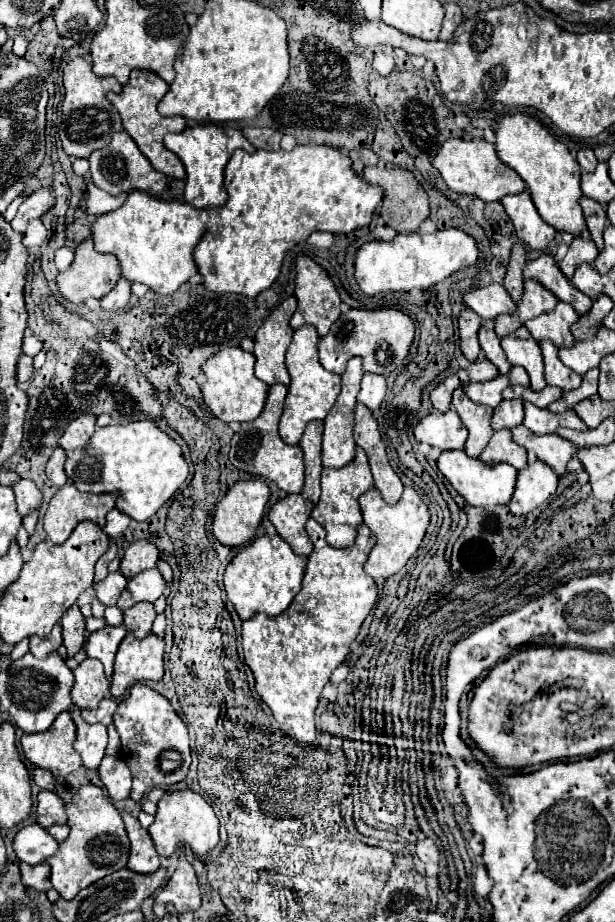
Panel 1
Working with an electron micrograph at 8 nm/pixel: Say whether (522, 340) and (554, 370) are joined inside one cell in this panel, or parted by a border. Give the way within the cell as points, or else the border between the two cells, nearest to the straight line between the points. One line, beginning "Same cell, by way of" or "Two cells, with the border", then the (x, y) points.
Two cells, with the border (538, 341), (544, 361), (544, 380), (546, 380), (547, 385)

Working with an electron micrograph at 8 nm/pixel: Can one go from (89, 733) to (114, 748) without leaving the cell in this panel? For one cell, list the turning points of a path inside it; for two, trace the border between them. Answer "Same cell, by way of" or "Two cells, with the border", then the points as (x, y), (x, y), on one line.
Two cells, with the border (105, 755), (108, 743), (107, 727)

